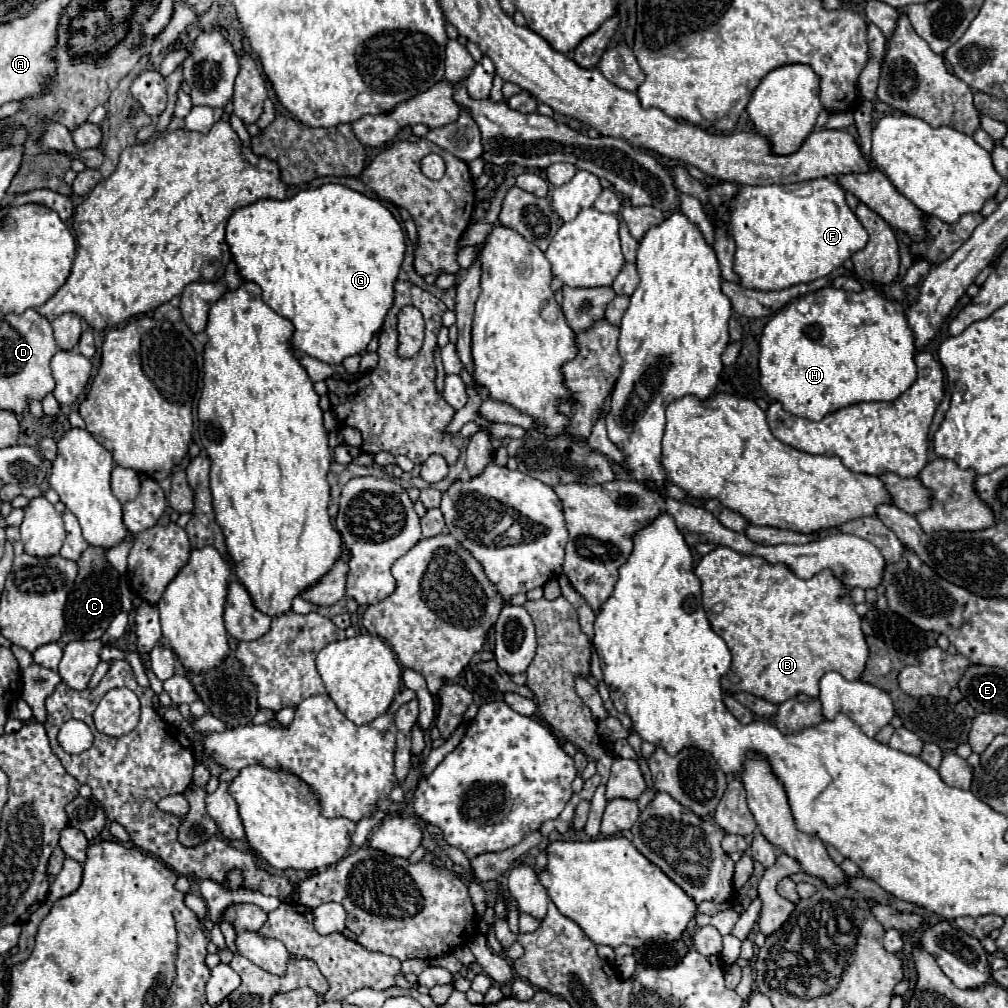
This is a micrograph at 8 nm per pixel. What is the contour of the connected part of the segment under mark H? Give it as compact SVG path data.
M824 287L818 289L814 293L808 293L800 299L790 301L788 305L784 305L776 315L772 315L772 319L768 321L768 325L764 327L764 333L760 338L760 385L764 387L764 391L768 393L770 399L780 401L782 407L798 417L806 417L812 421L820 421L822 417L826 417L828 413L834 413L842 407L854 405L854 403L862 403L862 401L894 401L898 399L914 381L916 381L916 363L914 363L914 337L912 331L906 323L902 305L898 301L892 301L888 297L884 297L882 293L874 291L874 289L864 289L860 293L850 293L850 291L842 291L842 289L834 289L834 287Z

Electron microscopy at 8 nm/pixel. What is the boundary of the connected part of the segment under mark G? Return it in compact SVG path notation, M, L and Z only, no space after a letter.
M328 183L328 185L322 185L318 189L302 189L298 191L294 197L290 199L284 199L284 201L274 201L274 199L262 199L262 201L256 201L248 207L242 207L238 209L230 221L228 221L228 227L226 227L226 241L230 245L230 251L234 255L234 261L240 269L240 275L244 281L254 281L262 287L262 297L266 301L266 305L276 311L278 315L290 319L296 327L296 333L292 337L292 347L300 353L306 353L314 359L320 359L328 365L340 365L344 357L348 355L358 355L360 351L366 349L366 345L370 343L370 339L382 329L384 325L384 317L388 313L388 309L392 307L394 303L394 281L398 277L398 271L402 267L402 261L404 261L404 253L406 253L406 243L404 243L404 231L400 227L400 223L394 219L394 215L380 203L380 201L374 201L354 189L348 189L344 185L334 185L334 183Z

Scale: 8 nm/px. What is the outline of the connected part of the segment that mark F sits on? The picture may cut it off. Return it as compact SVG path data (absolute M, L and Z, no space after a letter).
M828 177L794 185L744 185L738 191L734 209L730 213L730 231L736 241L734 273L738 275L742 287L756 291L780 291L826 277L832 273L832 269L838 269L846 259L860 251L868 241L866 229L860 225L854 211L846 205L844 189Z

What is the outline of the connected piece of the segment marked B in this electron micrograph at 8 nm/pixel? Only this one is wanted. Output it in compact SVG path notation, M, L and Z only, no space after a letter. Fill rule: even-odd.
M716 547L702 557L694 573L702 583L702 607L708 621L714 633L726 641L732 653L732 671L740 679L738 683L722 681L724 691L746 691L772 703L784 703L798 693L818 697L818 681L828 671L836 671L848 681L860 679L868 661L860 615L830 569L820 571L812 579L798 579L786 565L770 565L760 557L740 555L730 547Z

